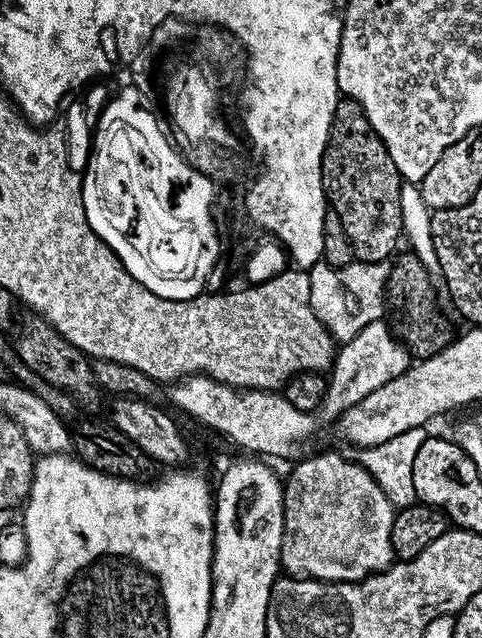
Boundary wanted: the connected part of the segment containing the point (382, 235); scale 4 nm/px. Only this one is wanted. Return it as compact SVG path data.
M344 97L336 102L322 159L322 183L324 200L331 209L338 211L338 219L342 219L342 227L350 239L350 247L354 251L356 260L366 263L388 261L397 252L396 244L402 241L404 232L400 202L402 178L398 167L394 167L394 159L390 159L386 151L384 141L374 131L374 127L370 127L370 119L366 119L366 111L352 97Z

